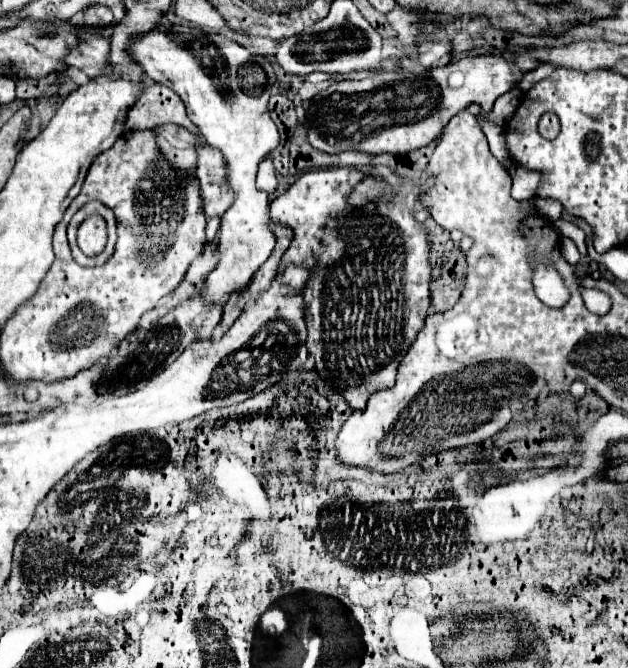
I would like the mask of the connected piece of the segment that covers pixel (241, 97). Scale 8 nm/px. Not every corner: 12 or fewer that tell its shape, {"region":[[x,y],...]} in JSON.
{"region":[[174,25],[132,43],[224,153],[234,205],[204,299],[226,303],[274,249],[258,163],[278,147],[276,71]]}

